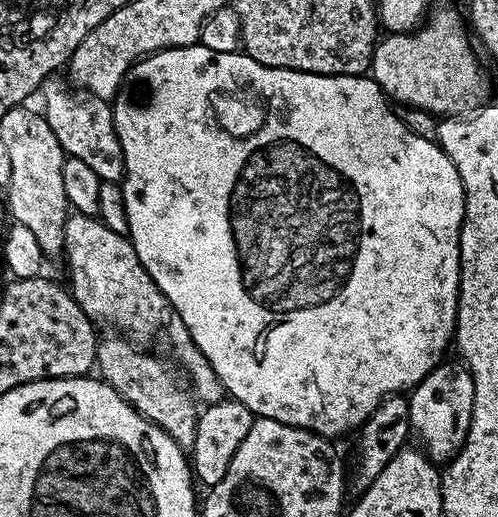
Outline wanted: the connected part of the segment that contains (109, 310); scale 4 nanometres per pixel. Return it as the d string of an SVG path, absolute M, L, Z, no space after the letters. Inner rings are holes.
M73 212L64 228L63 256L68 257L67 284L72 297L93 323L100 327L109 325L112 328L109 330L127 337L133 343L150 340L152 333L160 329L172 352L171 360L186 374L192 396L197 402L205 406L225 400L224 384L218 379L214 367L210 367L206 355L202 355L202 351L192 341L186 323L182 323L170 299L166 299L158 283L150 279L146 267L142 267L125 234L110 231L110 227L103 225L96 217Z

